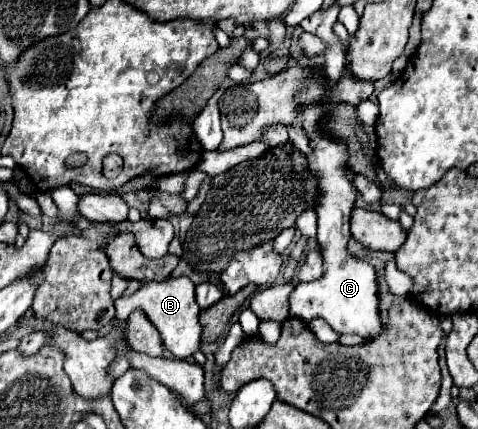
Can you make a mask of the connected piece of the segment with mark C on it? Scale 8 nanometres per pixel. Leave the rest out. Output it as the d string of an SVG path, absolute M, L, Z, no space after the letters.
M320 81L308 83L304 89L294 93L294 101L302 113L302 129L306 131L308 143L312 153L306 155L310 173L318 179L318 201L316 201L316 215L318 215L318 243L324 253L324 277L298 283L290 293L290 317L302 319L310 323L312 319L324 319L334 331L338 333L356 333L364 339L374 337L382 331L382 321L378 315L378 287L376 287L376 271L370 263L354 259L346 243L350 239L350 215L356 207L356 187L350 179L348 171L348 151L346 143L340 139L330 137L322 127L322 119L328 115L326 111L326 87Z

